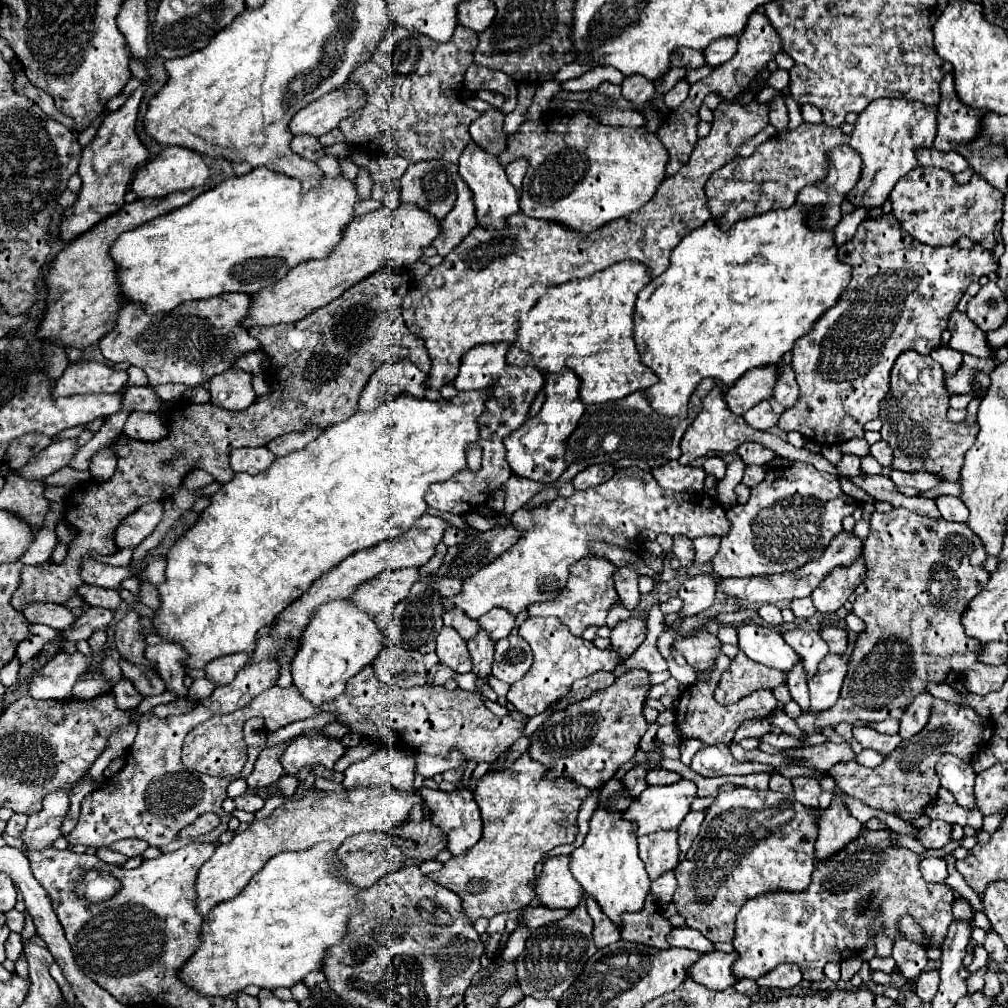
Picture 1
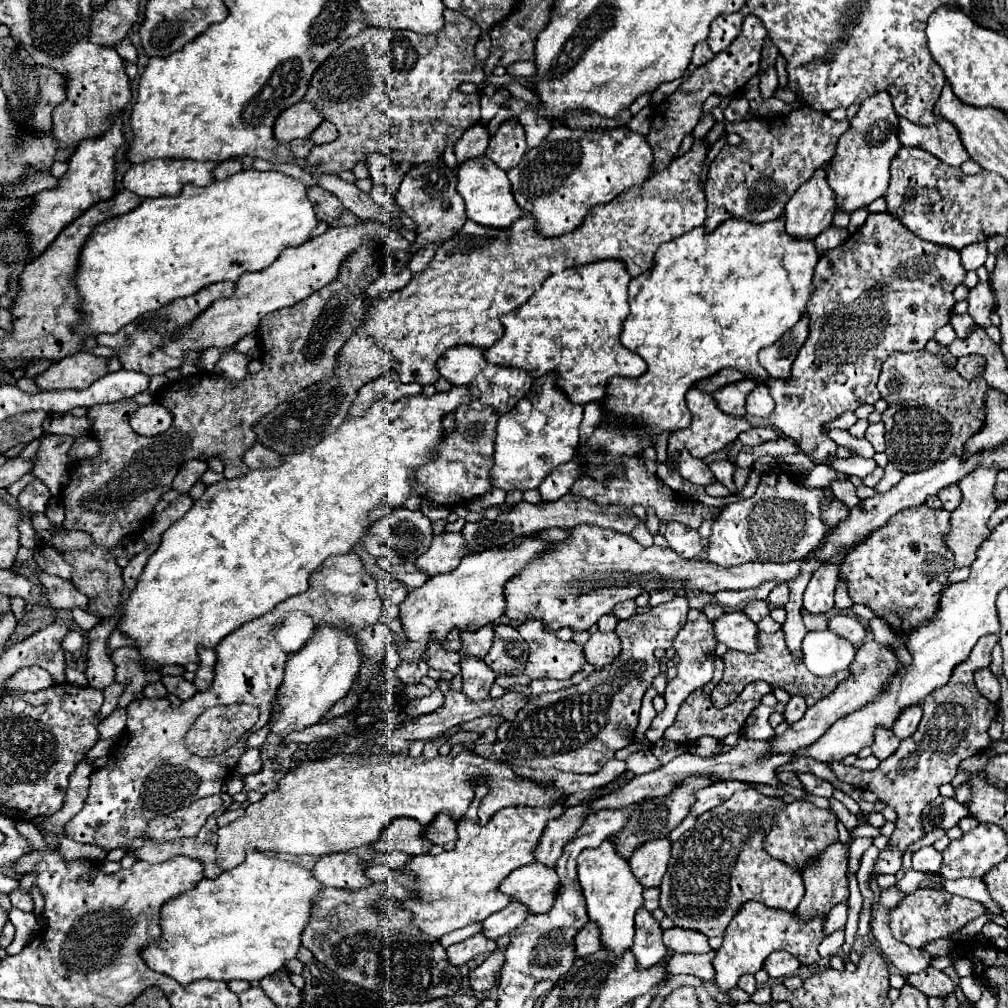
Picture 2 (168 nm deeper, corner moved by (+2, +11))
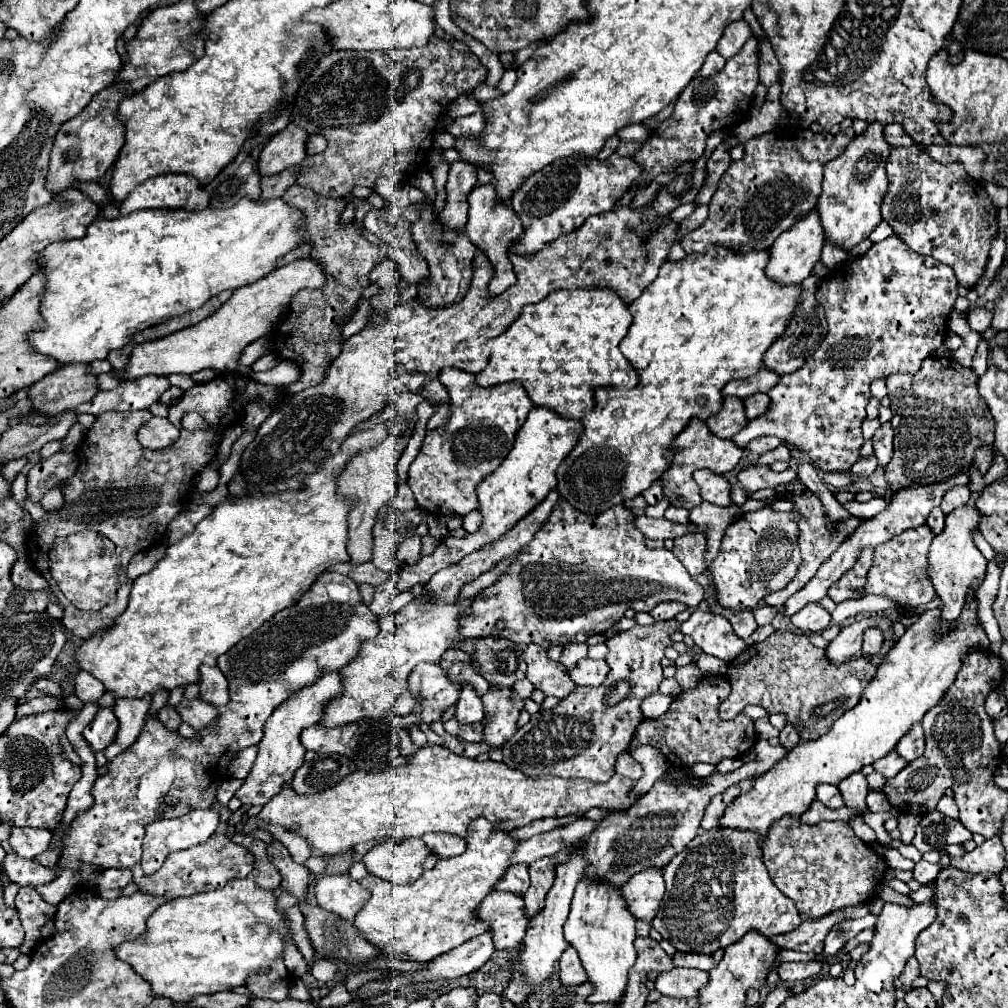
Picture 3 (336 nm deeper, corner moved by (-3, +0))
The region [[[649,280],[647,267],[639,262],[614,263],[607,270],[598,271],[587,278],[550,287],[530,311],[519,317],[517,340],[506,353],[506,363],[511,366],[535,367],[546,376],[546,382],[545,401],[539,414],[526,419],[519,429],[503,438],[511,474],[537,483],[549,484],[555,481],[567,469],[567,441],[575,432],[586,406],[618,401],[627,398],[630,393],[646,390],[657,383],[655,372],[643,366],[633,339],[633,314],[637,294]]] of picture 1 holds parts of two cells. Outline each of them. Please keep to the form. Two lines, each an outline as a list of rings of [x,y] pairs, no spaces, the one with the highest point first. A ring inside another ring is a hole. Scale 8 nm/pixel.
[[[626,261],[579,281],[550,287],[530,311],[519,317],[517,340],[506,353],[507,365],[535,367],[544,375],[568,367],[580,380],[579,398],[585,406],[618,401],[652,387],[658,378],[643,366],[633,339],[637,294],[649,280],[647,267]]]
[[[568,367],[555,374],[546,374],[544,385],[545,401],[538,415],[526,419],[523,425],[503,438],[506,461],[511,474],[537,483],[549,484],[567,469],[566,445],[569,437],[585,412],[586,406],[580,402],[580,380]]]

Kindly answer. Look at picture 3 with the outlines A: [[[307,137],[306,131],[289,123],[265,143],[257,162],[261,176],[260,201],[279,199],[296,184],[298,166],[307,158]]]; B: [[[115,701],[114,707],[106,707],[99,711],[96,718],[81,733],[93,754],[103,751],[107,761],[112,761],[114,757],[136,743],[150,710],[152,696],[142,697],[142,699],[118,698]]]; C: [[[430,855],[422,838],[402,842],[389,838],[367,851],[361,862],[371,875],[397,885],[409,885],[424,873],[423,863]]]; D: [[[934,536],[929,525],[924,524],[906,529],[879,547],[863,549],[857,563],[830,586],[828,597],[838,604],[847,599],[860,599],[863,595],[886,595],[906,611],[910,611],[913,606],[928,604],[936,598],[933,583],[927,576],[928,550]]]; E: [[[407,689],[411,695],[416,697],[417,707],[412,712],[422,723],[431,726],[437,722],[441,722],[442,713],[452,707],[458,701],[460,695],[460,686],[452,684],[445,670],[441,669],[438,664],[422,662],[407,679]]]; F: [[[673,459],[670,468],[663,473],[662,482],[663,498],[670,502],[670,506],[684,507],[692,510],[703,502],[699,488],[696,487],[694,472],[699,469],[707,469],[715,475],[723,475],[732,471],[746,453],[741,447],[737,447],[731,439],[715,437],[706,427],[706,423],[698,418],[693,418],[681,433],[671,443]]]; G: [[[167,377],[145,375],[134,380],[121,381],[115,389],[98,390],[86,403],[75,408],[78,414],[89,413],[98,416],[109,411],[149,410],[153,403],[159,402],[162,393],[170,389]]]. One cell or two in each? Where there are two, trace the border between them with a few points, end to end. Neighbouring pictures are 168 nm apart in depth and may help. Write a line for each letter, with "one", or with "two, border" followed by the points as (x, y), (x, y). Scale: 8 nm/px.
A: two, border (297, 167), (292, 166), (274, 175), (261, 176)
B: two, border (113, 707), (112, 710), (117, 719), (118, 727), (112, 742), (104, 751)
C: one
D: two, border (875, 548), (873, 551), (873, 562), (867, 572), (863, 587), (862, 592), (864, 594)
E: one
F: one
G: one

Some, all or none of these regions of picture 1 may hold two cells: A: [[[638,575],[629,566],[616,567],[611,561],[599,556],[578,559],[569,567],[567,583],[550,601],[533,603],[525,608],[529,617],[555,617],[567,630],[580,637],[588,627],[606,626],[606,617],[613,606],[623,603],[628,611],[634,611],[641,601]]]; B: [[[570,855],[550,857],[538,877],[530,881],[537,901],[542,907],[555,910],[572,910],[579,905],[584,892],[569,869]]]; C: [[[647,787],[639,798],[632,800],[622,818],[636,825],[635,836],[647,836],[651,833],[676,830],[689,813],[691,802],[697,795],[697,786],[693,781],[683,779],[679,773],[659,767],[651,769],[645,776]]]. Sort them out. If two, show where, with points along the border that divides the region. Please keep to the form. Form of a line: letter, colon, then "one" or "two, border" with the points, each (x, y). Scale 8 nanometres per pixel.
A: two, border (617, 567), (613, 575), (613, 582), (620, 601)
B: one
C: two, border (682, 778), (670, 784), (648, 786)

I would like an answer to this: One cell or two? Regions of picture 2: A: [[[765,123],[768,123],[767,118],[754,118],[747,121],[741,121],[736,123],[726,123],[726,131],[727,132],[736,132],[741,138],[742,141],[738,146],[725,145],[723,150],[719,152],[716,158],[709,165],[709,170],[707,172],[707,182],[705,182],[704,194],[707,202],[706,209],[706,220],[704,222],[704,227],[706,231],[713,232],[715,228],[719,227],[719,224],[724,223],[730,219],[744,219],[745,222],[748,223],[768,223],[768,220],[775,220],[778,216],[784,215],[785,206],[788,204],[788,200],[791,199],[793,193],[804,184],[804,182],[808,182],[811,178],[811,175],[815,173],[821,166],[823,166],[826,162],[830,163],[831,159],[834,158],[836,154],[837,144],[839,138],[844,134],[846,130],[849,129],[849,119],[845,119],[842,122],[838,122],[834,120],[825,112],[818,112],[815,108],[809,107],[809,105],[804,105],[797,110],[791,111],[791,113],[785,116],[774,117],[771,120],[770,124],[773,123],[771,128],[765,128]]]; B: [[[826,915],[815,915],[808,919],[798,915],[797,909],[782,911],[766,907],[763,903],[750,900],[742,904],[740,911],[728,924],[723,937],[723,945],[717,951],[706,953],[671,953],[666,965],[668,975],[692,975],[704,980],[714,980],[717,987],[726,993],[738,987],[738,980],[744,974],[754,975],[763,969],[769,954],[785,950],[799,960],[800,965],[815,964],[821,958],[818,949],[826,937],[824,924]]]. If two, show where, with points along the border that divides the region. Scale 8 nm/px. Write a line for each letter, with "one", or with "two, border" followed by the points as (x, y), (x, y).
A: one
B: two, border (716, 951), (712, 960), (715, 972), (714, 979)

